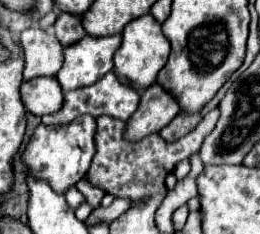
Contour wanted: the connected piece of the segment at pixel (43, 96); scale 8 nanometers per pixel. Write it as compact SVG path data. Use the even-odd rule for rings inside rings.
M36 77L20 85L20 99L32 115L50 115L62 107L62 89L54 77Z

